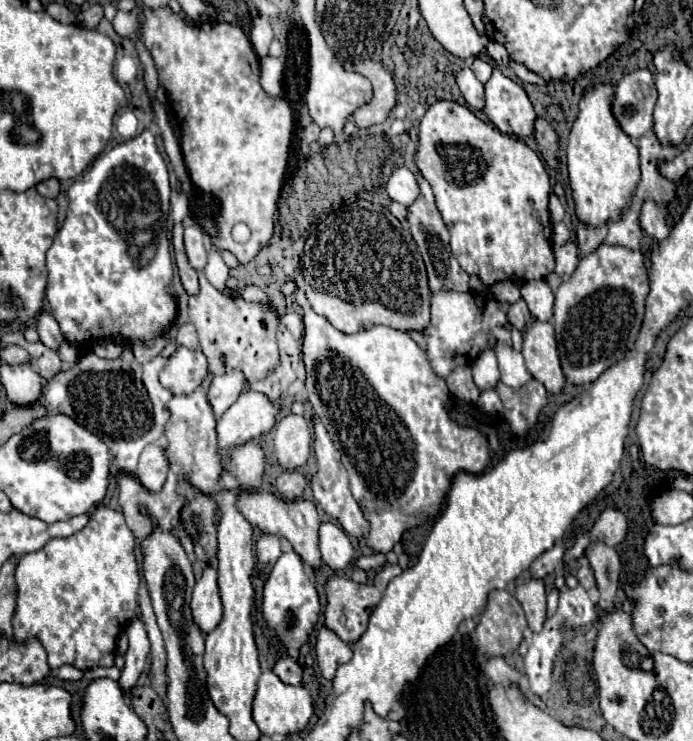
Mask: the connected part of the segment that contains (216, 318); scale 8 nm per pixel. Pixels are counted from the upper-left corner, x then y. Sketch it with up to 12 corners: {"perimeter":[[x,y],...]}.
{"perimeter":[[198,273],[188,315],[212,375],[278,363],[278,313]]}

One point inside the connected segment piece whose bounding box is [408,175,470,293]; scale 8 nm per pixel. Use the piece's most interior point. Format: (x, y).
(429, 232)

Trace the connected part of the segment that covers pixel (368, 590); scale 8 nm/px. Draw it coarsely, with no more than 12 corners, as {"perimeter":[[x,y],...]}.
{"perimeter":[[384,565],[374,583],[326,581],[326,627],[344,643],[366,631],[372,607],[396,575]]}

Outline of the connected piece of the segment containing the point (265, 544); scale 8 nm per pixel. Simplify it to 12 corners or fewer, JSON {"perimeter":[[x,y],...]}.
{"perimeter":[[272,535],[256,541],[260,563],[274,565],[282,551]]}

